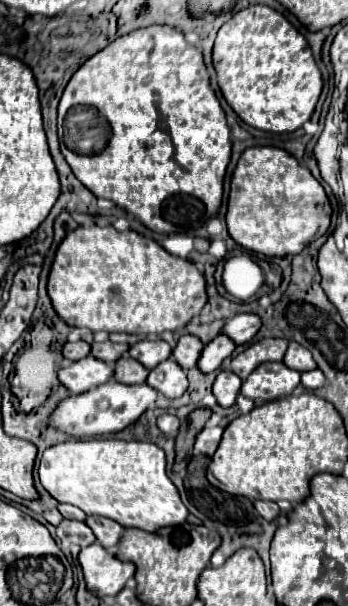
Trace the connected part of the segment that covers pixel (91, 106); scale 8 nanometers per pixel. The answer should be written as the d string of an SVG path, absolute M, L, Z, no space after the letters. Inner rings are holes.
M148 26L139 28L116 38L112 44L108 44L104 50L100 50L98 54L94 54L92 58L88 58L70 78L62 100L60 100L57 108L57 131L60 139L60 152L64 154L68 166L72 168L74 176L98 198L108 198L112 202L116 202L120 208L124 208L128 214L134 214L146 228L154 230L154 232L188 232L194 228L200 228L206 224L206 220L218 210L220 202L222 202L222 182L224 182L224 174L226 174L226 166L230 162L230 128L226 124L226 116L224 110L214 94L214 90L210 88L210 76L208 70L204 66L202 54L190 46L184 40L184 34L176 28L170 26Z

